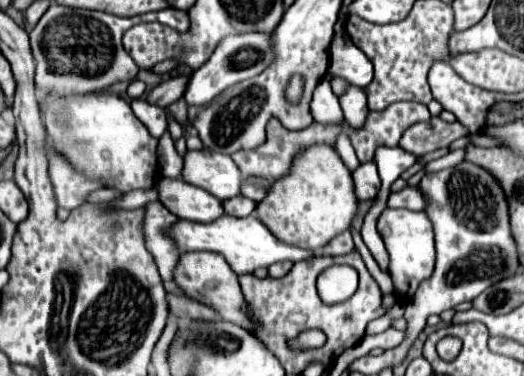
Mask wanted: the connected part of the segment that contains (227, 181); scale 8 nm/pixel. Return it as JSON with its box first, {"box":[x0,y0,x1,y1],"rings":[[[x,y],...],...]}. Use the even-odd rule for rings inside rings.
{"box":[180,149,242,199],"rings":[[[200,149],[184,153],[184,167],[180,177],[190,183],[206,189],[216,199],[230,199],[240,195],[242,173],[236,163],[216,151]]]}

